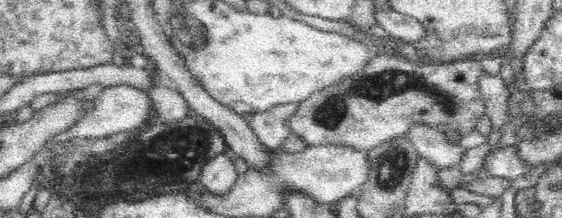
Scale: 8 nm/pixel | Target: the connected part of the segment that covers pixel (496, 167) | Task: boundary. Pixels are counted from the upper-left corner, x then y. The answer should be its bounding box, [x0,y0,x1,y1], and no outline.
[483,146,536,180]

